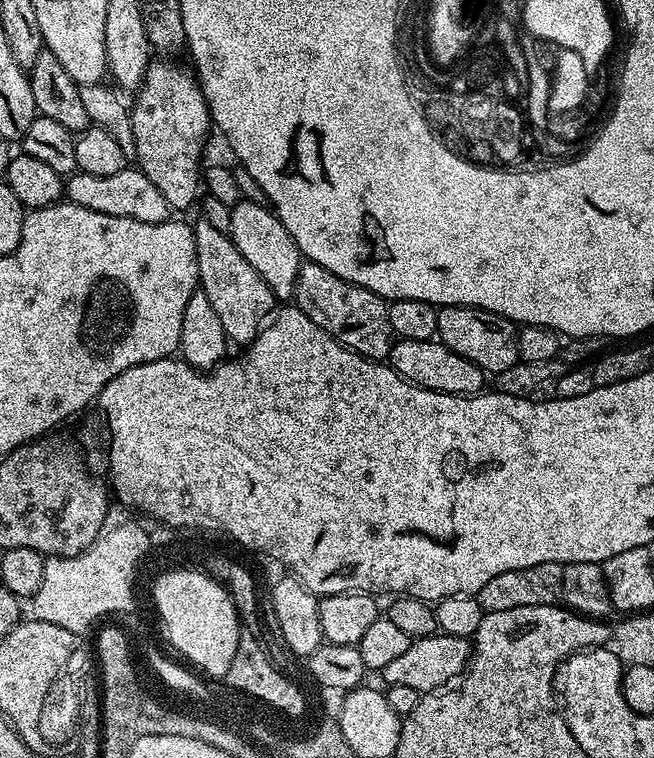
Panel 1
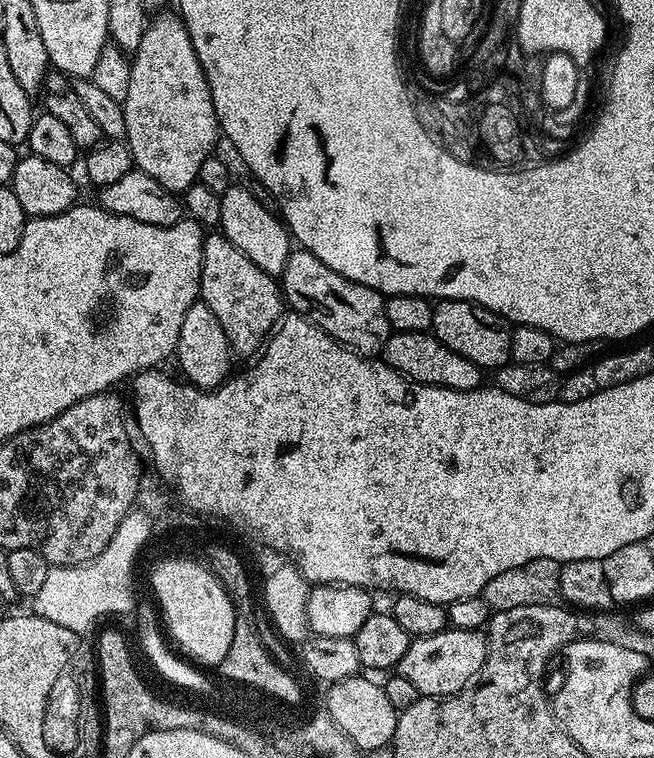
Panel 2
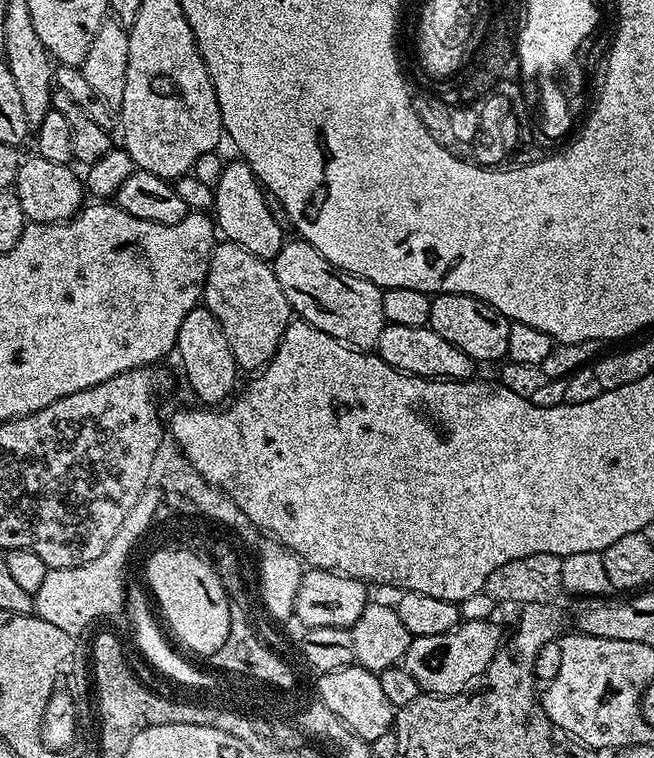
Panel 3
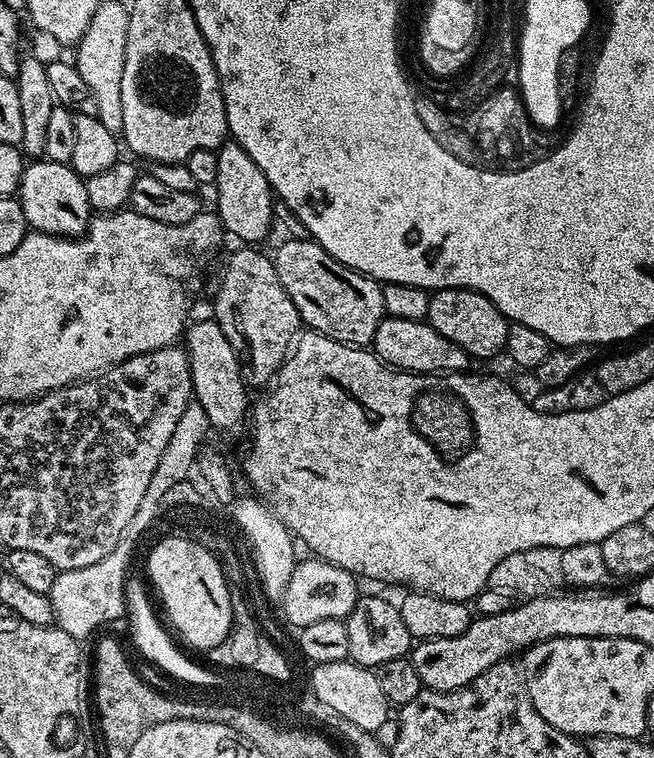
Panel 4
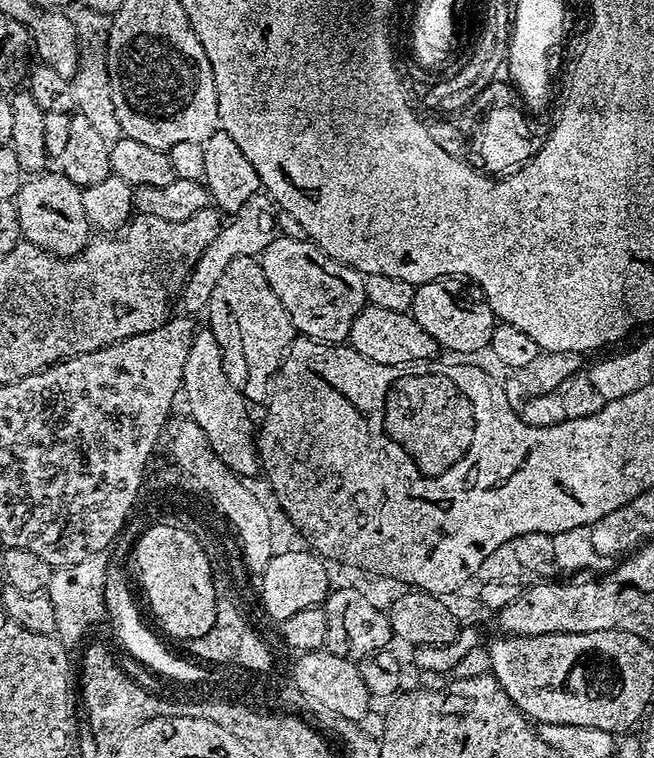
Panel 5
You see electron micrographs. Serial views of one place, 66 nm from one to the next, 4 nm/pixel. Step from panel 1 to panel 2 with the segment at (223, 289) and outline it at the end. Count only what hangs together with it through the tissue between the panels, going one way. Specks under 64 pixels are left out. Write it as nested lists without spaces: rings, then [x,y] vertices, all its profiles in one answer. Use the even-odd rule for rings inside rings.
[[[216,230],[209,231],[204,238],[199,299],[206,306],[210,306],[210,310],[214,310],[214,318],[218,318],[218,322],[222,322],[222,330],[226,330],[228,344],[237,357],[252,355],[255,357],[263,349],[270,333],[279,325],[282,313],[286,308],[286,301],[277,277],[258,270],[258,266],[254,262],[250,262],[250,258],[246,258],[246,254],[242,254],[242,250],[238,250],[238,246],[231,244]]]

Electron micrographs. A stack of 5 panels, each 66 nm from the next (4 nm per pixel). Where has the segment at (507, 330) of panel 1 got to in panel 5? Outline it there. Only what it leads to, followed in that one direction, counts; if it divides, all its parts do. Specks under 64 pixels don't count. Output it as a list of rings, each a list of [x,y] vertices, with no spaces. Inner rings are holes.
[[[464,278],[431,280],[416,289],[416,302],[411,315],[443,349],[452,352],[480,352],[489,347],[498,317],[492,303],[478,285]]]

